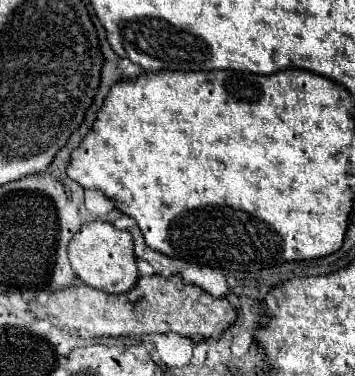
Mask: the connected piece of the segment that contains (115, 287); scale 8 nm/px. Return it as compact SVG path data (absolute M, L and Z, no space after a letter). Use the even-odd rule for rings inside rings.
M106 221L86 223L78 231L78 235L70 243L70 263L82 283L102 289L106 293L126 293L138 281L132 235Z

